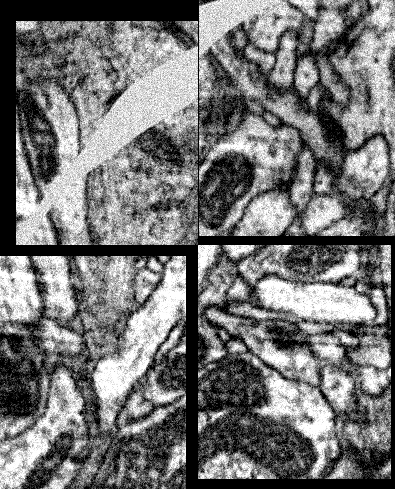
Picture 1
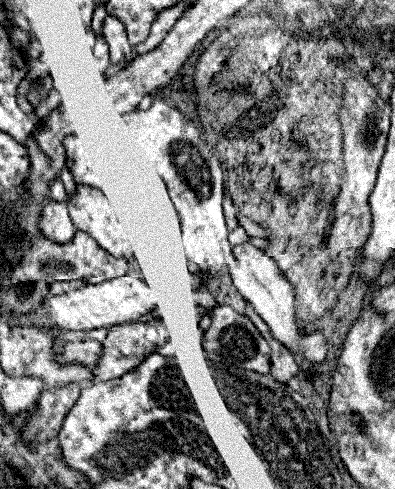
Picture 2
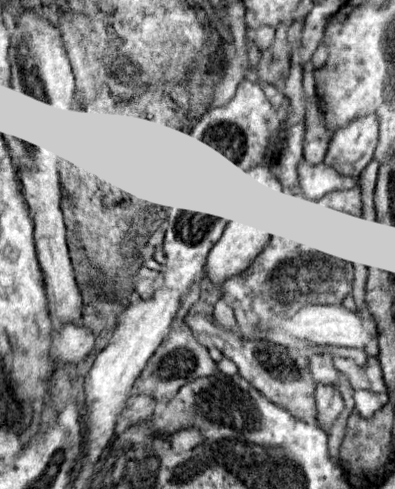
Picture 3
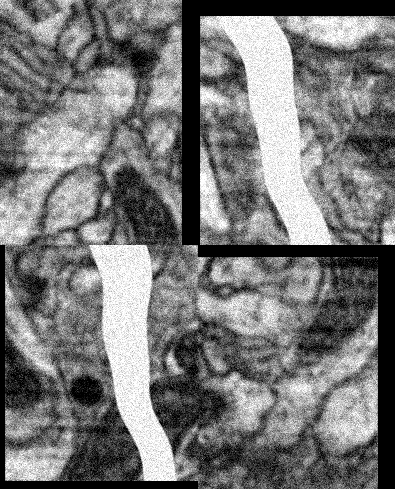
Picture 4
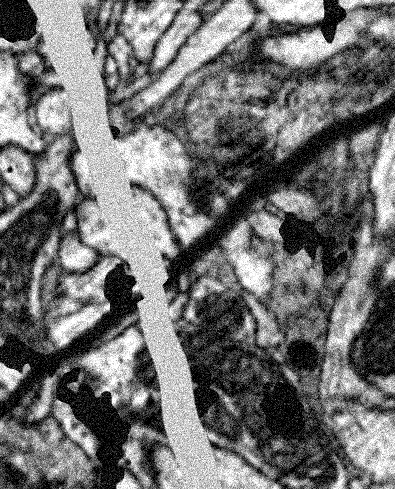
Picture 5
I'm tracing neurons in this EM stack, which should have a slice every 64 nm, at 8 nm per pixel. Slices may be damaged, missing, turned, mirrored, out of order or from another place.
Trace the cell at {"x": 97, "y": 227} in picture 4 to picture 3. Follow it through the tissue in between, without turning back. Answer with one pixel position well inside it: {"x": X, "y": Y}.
{"x": 316, "y": 181}

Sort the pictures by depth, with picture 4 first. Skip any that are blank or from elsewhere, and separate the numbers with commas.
4, 5, 2, 1, 3

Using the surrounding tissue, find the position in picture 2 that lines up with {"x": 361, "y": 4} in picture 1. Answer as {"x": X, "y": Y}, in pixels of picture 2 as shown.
{"x": 5, "y": 13}

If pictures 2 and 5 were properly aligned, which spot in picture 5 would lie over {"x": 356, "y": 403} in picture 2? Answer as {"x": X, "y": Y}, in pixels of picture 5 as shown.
{"x": 351, "y": 386}

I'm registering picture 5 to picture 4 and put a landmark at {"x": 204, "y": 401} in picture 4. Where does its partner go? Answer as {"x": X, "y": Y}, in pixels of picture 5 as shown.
{"x": 191, "y": 347}

